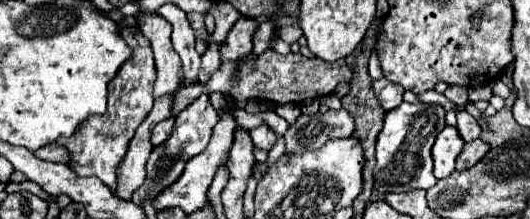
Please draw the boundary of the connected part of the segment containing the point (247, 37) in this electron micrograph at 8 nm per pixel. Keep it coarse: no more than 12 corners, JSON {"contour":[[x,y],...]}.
{"contour":[[240,17],[222,43],[222,61],[240,61],[252,51],[256,21]]}

